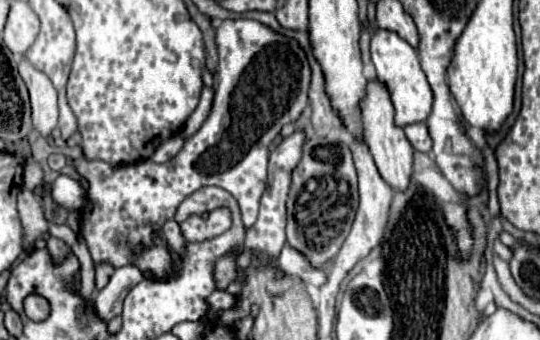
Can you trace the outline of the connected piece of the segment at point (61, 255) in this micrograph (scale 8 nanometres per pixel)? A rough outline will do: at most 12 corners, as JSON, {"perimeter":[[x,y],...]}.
{"perimeter":[[47,239],[47,249],[55,265],[71,255],[63,239]]}

